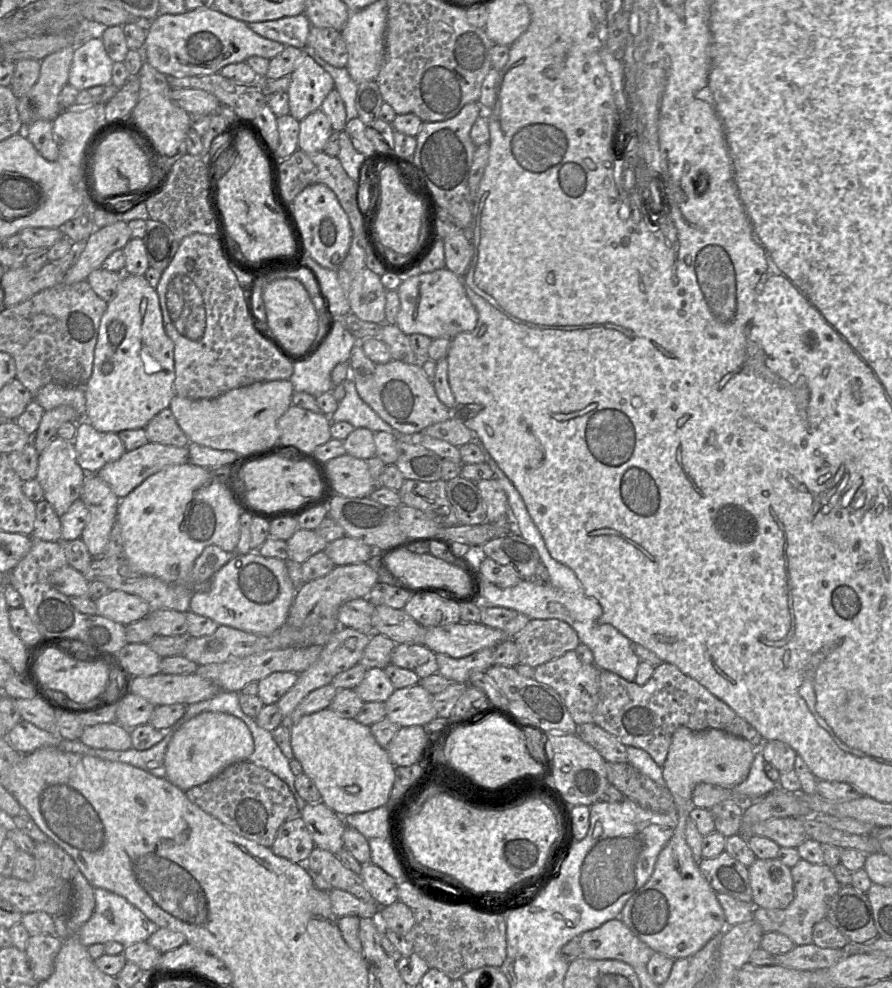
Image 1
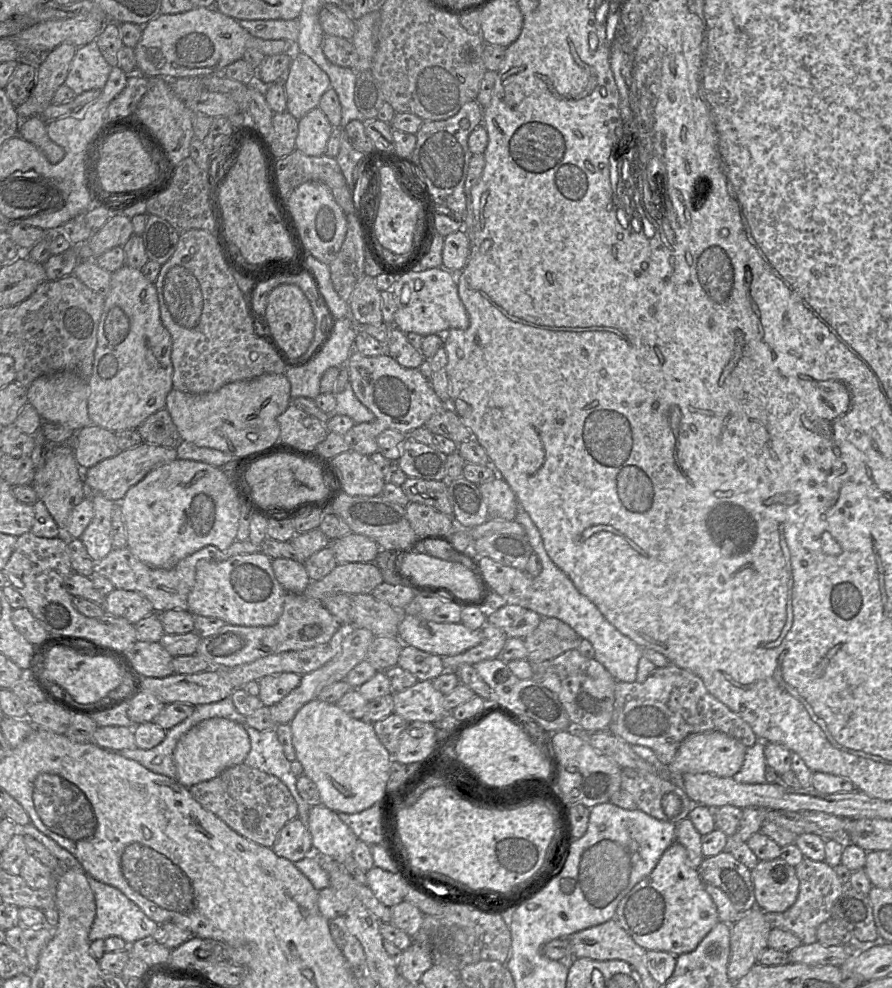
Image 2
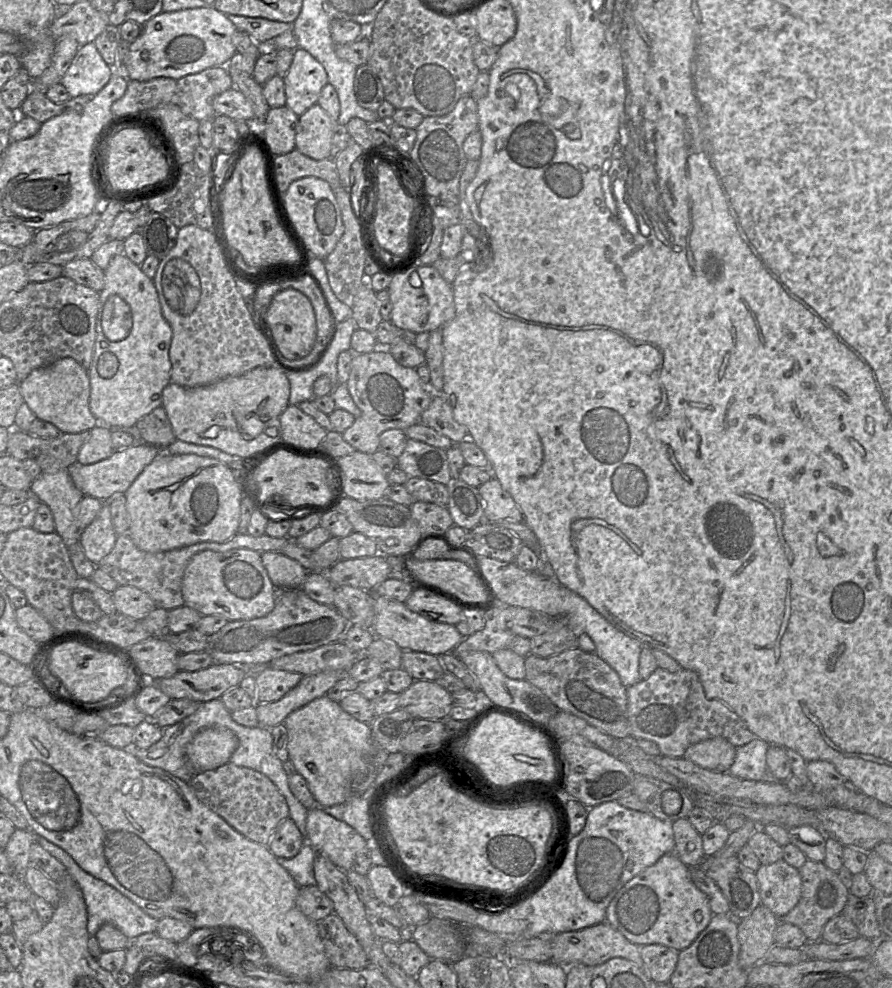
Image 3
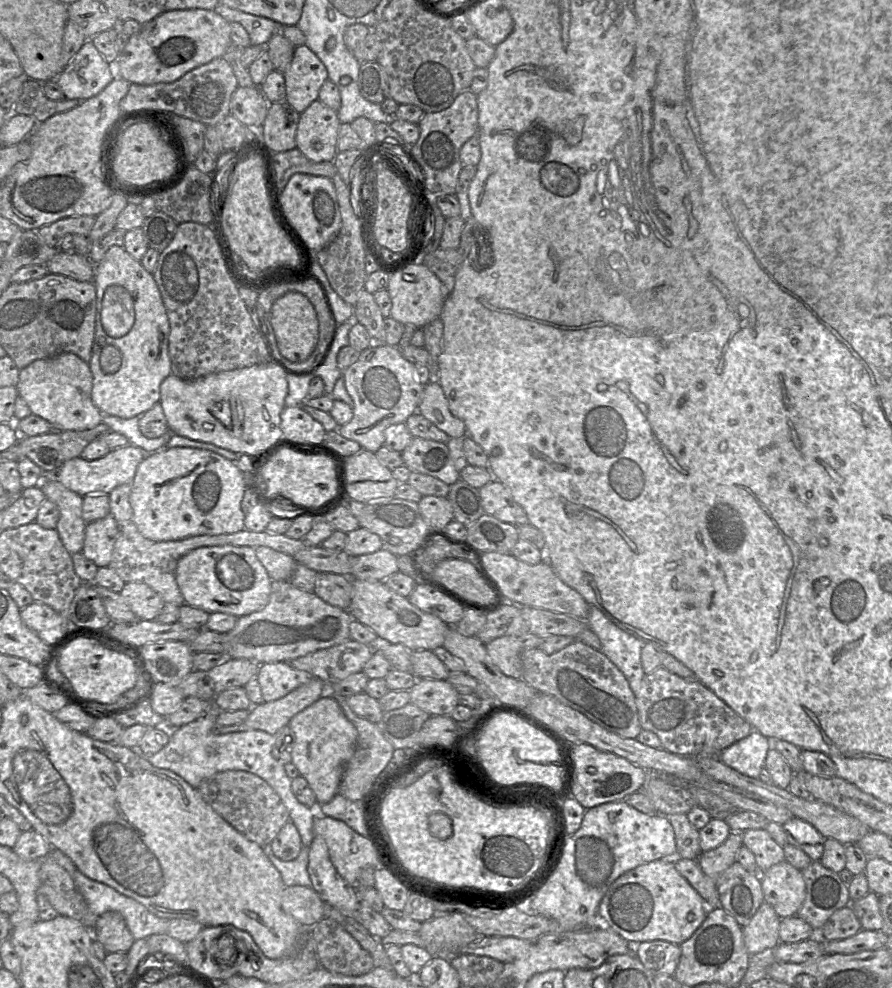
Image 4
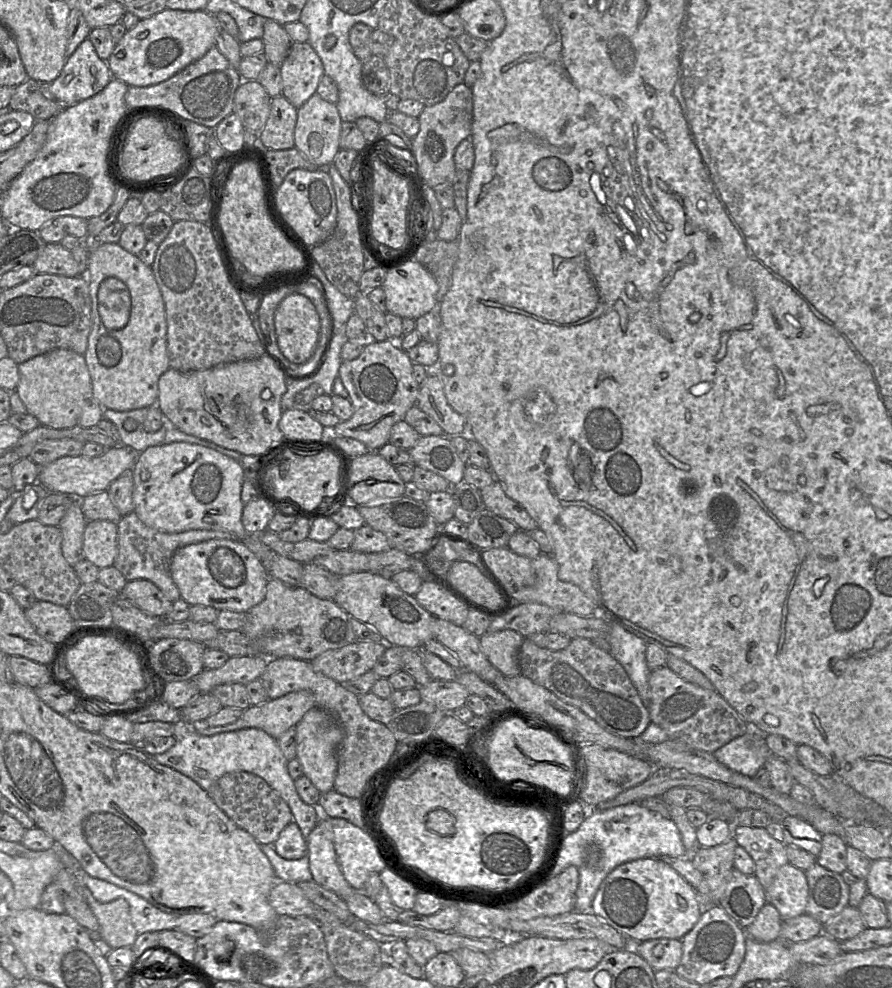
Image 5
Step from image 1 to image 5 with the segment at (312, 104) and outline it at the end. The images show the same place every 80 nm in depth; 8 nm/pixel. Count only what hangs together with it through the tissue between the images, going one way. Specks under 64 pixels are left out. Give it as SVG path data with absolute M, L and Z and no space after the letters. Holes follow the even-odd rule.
M292 42L280 71L282 95L297 109L316 93L325 75L323 63L309 42Z

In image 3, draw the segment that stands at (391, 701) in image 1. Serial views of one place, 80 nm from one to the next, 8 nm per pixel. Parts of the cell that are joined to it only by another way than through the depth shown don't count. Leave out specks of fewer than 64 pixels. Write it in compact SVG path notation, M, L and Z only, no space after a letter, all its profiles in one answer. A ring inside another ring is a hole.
M415 680L400 693L400 707L415 719L445 720L453 708L451 693L433 681Z

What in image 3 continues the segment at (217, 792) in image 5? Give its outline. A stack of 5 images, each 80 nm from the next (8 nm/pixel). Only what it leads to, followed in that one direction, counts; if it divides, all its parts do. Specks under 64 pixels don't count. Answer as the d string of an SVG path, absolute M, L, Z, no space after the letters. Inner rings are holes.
M228 762L195 774L188 782L197 798L248 839L268 846L278 825L289 817L289 808L276 785L264 774Z

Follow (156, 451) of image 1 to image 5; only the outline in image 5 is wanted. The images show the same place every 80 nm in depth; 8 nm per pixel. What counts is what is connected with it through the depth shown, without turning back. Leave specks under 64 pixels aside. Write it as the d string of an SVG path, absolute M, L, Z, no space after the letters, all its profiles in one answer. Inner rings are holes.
M117 445L106 449L102 455L96 457L82 455L61 457L40 467L38 482L49 492L63 493L82 499L91 493L107 491L109 485L123 472L132 470L138 454L128 447Z

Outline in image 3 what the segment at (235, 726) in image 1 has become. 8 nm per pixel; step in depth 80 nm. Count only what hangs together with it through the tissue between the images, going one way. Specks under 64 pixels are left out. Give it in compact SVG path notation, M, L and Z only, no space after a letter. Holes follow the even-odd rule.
M227 728L200 731L186 747L186 760L194 774L216 769L230 761L239 745L236 734Z

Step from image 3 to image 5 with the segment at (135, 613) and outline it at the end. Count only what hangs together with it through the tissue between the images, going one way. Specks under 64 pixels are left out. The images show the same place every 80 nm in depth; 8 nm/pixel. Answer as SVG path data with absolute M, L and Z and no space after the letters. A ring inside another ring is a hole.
M146 579L128 581L121 595L142 611L158 618L164 618L173 605L158 586Z

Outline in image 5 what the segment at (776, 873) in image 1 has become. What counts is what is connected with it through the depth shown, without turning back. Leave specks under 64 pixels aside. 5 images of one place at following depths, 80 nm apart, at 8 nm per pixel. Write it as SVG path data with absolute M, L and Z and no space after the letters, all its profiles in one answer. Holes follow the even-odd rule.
M789 863L783 865L765 894L767 902L778 910L782 919L805 914L809 894L805 871Z

